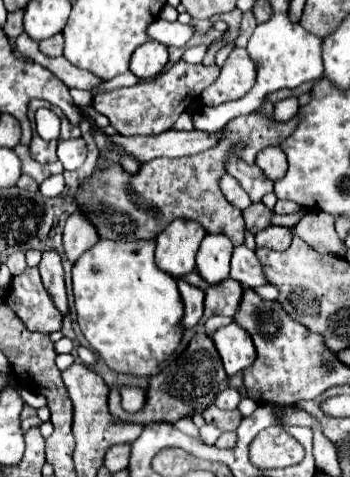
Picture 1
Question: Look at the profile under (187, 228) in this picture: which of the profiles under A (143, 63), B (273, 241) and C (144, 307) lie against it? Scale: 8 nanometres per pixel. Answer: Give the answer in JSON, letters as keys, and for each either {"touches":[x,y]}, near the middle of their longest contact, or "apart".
{"A":"apart","B":"apart","C":{"touches":[157,265]}}

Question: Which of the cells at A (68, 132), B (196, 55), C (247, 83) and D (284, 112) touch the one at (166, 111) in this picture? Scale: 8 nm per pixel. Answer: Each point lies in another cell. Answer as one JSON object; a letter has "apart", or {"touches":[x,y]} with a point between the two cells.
{"A":"apart","B":{"touches":[191,62]},"C":{"touches":[209,85]},"D":"apart"}

